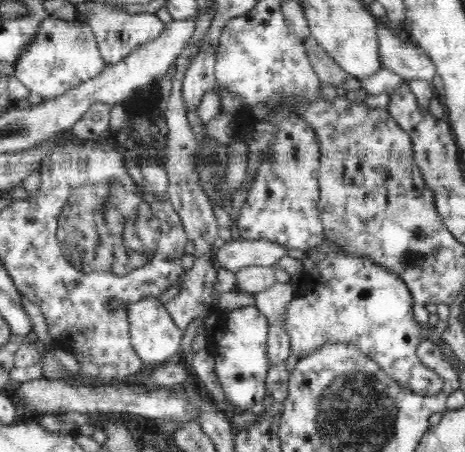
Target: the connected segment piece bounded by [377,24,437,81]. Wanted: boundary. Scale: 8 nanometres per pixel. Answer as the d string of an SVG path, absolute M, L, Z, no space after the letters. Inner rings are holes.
M380 24L377 28L377 38L382 68L390 69L406 80L424 78L431 81L437 75L434 61L406 39L403 33L394 32Z

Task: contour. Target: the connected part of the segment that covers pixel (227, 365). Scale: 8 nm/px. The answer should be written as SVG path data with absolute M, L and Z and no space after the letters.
M240 306L228 313L222 329L221 341L215 346L217 350L210 350L215 360L215 372L227 400L236 411L248 412L266 395L266 378L270 370L266 350L269 322L255 306Z

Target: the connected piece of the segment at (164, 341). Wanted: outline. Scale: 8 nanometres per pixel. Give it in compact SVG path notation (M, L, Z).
M145 298L135 302L134 305L128 305L127 311L131 345L136 354L142 359L142 362L145 365L153 364L158 366L165 361L175 360L184 331L176 326L176 323L165 309L165 305L162 305L157 298Z

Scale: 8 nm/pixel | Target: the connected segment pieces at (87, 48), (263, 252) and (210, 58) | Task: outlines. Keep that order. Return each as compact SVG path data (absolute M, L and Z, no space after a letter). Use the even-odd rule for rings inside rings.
M48 16L40 22L34 42L24 48L16 61L13 76L39 97L39 100L53 99L66 94L68 90L96 78L107 65L102 59L96 38L86 23Z
M239 238L216 249L216 268L238 272L249 266L275 266L288 254L288 247L267 241Z
M207 45L204 51L198 51L185 70L180 93L188 112L196 111L205 94L218 87L214 75L217 50L218 45Z

